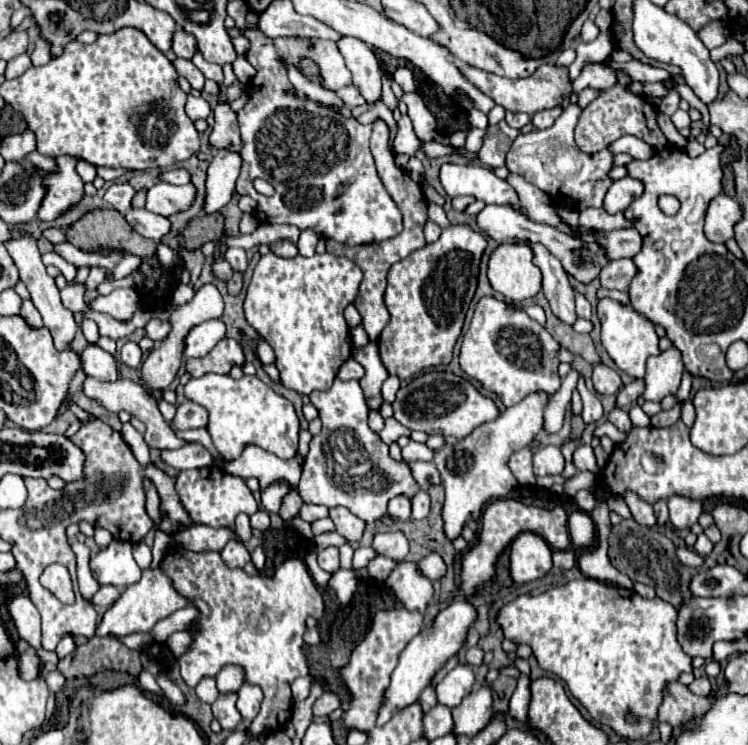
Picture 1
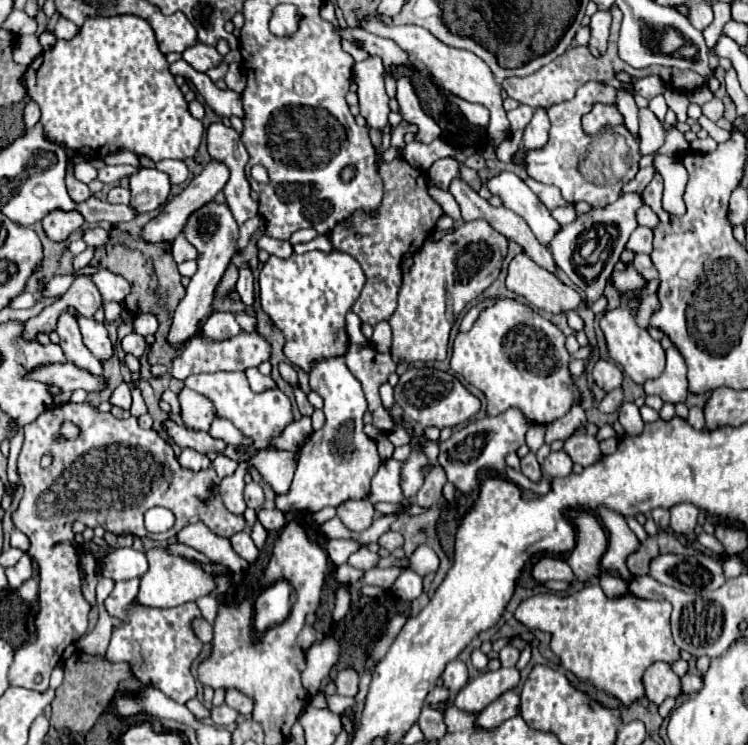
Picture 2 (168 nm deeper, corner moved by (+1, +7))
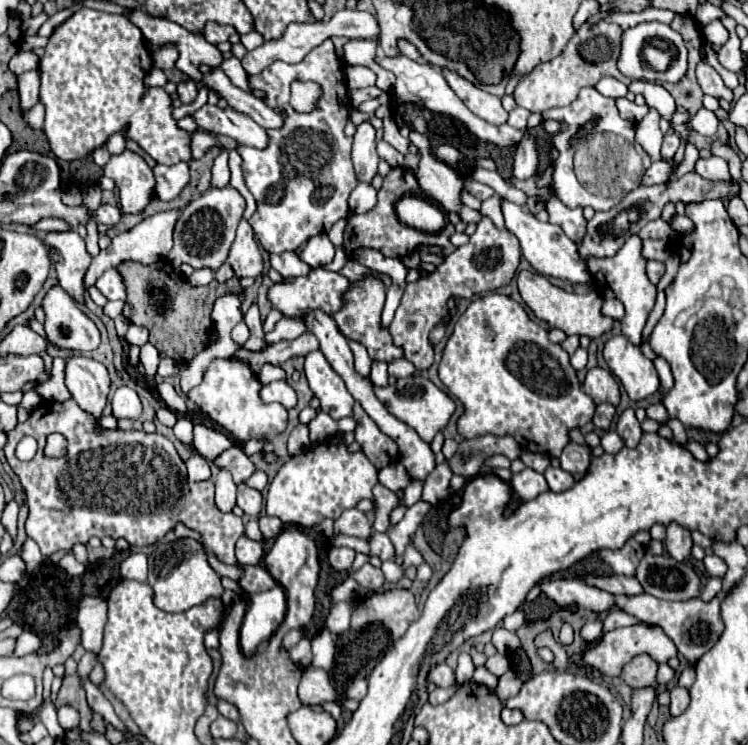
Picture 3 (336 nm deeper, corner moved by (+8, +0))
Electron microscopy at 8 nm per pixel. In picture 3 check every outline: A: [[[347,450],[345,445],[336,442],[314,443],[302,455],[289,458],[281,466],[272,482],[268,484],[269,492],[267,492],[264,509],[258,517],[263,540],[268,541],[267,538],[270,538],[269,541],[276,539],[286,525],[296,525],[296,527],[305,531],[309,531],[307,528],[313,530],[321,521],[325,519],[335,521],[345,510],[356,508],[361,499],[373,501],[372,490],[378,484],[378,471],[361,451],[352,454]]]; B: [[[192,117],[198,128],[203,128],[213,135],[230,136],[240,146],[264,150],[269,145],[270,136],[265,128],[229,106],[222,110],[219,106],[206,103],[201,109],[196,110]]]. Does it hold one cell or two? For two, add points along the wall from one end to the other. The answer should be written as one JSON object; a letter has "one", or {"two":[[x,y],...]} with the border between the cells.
{"A":{"two":[[263,512],[265,511],[269,515],[278,517],[285,525]]},"B":"one"}

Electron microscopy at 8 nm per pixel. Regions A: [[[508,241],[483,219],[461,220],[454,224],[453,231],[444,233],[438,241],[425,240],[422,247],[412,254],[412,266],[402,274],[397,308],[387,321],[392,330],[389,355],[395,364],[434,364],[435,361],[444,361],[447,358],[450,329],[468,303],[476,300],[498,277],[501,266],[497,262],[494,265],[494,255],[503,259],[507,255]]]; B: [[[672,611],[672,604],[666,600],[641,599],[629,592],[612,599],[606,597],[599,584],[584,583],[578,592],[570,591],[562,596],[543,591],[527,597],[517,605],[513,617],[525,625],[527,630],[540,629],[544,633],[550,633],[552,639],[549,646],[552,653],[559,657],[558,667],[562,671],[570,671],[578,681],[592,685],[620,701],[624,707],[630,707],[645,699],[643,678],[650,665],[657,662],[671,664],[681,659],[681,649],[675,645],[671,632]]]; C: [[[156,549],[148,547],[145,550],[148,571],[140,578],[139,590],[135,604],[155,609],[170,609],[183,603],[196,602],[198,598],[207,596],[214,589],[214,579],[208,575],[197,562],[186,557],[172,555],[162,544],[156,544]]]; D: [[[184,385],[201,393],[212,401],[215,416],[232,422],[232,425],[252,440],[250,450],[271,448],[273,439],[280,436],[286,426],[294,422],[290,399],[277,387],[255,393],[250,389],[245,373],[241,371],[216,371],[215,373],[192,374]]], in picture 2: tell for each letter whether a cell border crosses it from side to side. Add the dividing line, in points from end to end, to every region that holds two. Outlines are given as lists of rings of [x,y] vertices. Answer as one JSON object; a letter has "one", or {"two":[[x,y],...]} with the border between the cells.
{"A":"one","B":"one","C":"one","D":"one"}

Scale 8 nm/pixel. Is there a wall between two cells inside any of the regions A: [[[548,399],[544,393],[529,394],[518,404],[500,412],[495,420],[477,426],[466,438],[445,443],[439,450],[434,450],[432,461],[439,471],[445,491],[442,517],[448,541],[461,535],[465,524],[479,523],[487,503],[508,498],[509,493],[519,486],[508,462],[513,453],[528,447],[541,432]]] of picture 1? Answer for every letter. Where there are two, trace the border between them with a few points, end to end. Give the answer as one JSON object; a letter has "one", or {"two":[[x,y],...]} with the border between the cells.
{"A":"one"}

